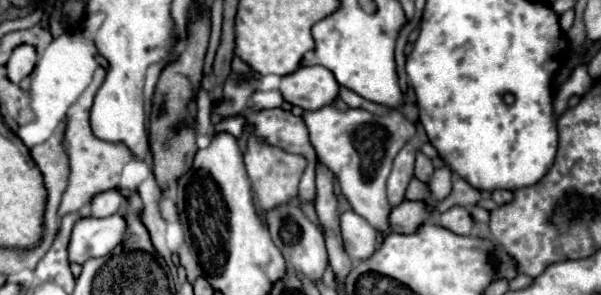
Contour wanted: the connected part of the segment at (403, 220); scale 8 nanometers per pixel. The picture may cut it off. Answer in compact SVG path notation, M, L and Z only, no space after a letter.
M402 201L390 213L390 227L396 233L416 233L430 217L432 213L428 213L424 201Z

